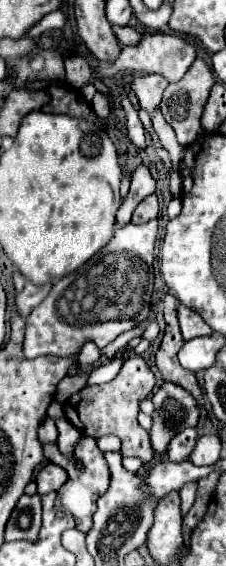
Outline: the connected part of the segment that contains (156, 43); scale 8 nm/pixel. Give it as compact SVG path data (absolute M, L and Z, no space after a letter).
M153 33L153 35L143 35L141 43L135 47L123 47L121 55L117 57L117 61L113 63L103 63L103 77L111 79L115 77L119 71L127 71L127 73L157 73L163 75L167 81L175 83L179 81L187 69L191 67L191 63L195 61L195 49L191 43L187 43L185 39L177 37L177 35L165 35L165 33Z

